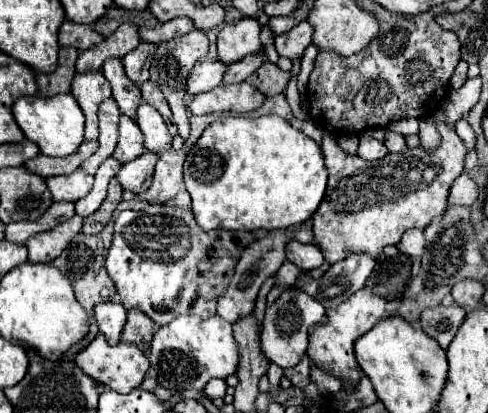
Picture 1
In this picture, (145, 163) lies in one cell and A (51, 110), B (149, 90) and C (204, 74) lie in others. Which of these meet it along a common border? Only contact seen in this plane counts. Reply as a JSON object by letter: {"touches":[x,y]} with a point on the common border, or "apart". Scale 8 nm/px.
{"A":"apart","B":"apart","C":"apart"}

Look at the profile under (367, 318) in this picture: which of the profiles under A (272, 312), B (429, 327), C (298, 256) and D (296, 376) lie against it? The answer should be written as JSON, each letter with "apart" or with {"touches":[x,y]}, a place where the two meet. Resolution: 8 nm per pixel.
{"A":{"touches":[314,326]},"B":"apart","C":"apart","D":{"touches":[309,357]}}

